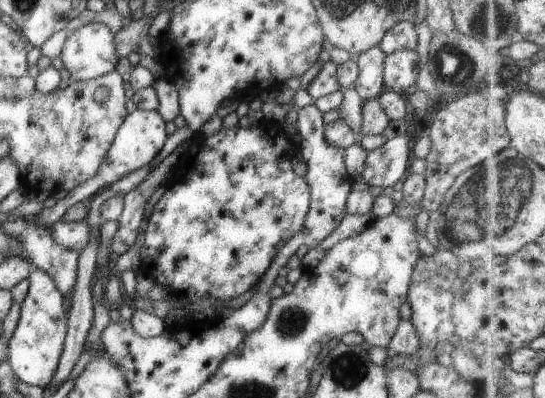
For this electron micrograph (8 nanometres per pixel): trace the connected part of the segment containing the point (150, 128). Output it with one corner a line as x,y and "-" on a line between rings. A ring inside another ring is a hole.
138,109
129,113
122,122
122,125
116,132
114,141
106,153
106,157
98,169
96,175
87,179
84,183
77,185
74,189
71,189
65,198
58,200
54,207
50,209
43,209
36,217
34,217
34,223
36,225
46,225
51,227
58,222
64,215
64,212
75,203
89,201
98,191
103,190
108,185
120,181
122,177
134,173
136,169
141,169
144,165
150,164
152,160
160,153
164,143
168,138
168,131
166,131
166,122
162,119
162,116
158,113
158,110
143,110

